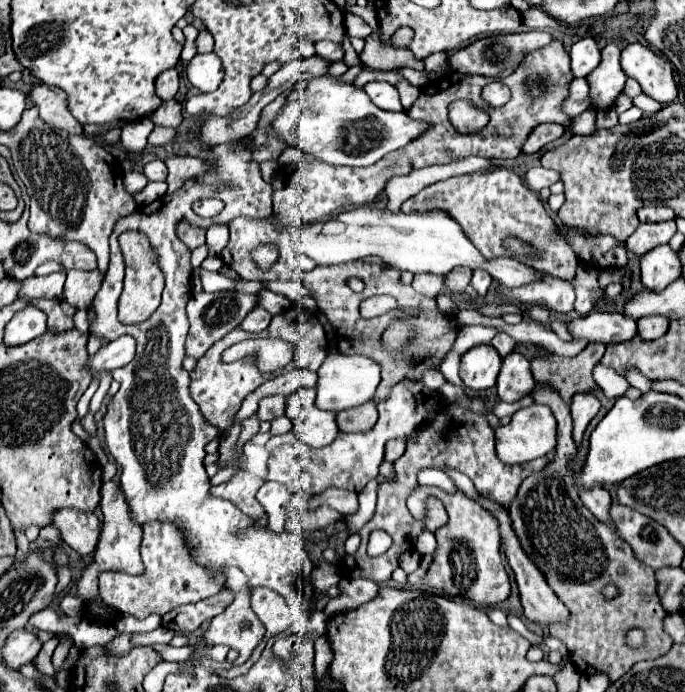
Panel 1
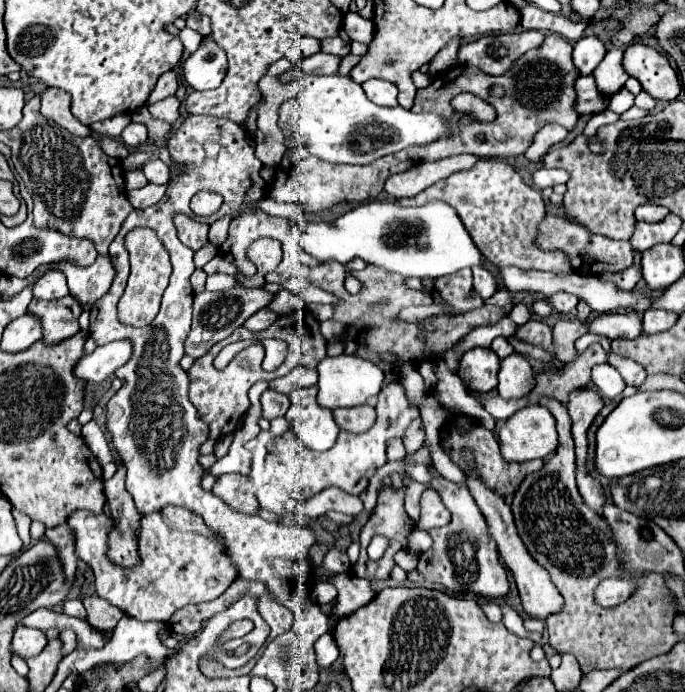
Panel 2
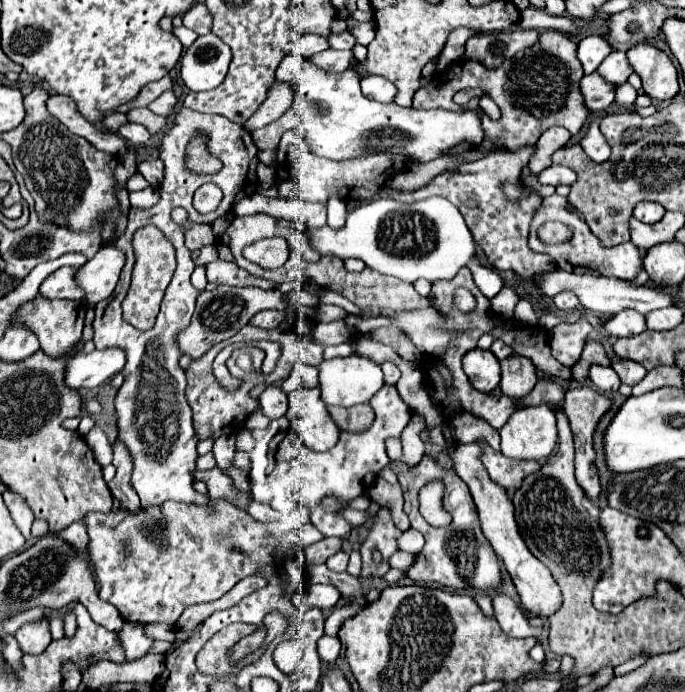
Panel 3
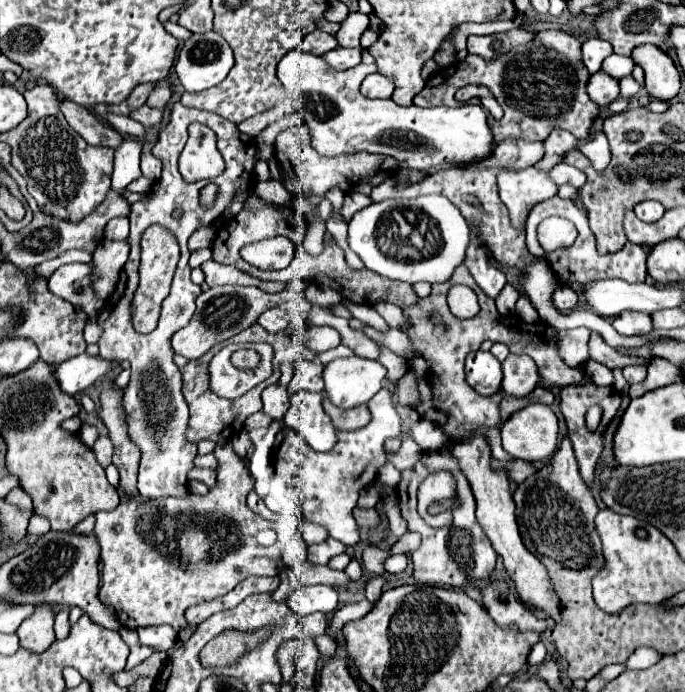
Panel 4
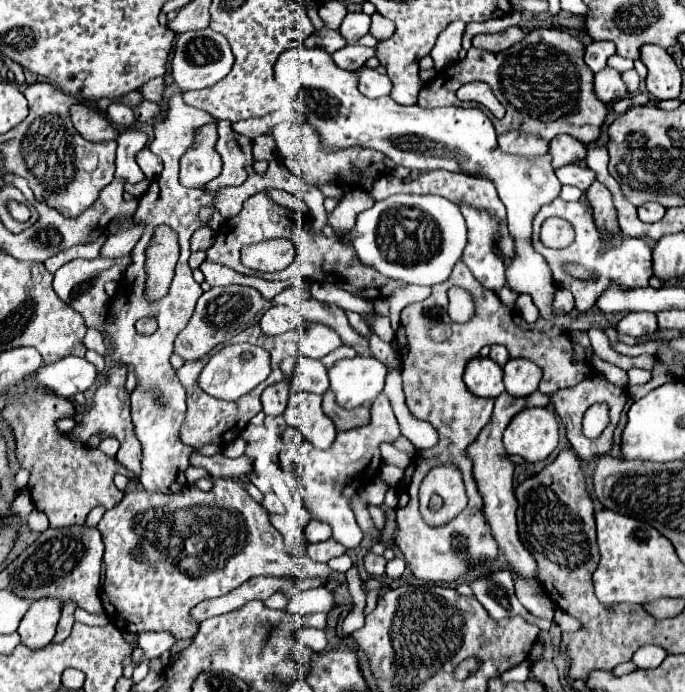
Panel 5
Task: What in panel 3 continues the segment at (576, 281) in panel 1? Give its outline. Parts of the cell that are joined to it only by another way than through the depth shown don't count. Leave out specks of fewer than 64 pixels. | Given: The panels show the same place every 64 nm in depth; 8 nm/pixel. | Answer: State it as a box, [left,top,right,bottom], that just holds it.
[550,320,592,366]

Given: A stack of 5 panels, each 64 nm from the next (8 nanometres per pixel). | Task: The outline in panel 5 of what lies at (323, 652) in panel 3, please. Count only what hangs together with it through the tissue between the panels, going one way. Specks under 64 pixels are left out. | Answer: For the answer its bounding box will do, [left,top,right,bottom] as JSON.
[296,626,328,652]

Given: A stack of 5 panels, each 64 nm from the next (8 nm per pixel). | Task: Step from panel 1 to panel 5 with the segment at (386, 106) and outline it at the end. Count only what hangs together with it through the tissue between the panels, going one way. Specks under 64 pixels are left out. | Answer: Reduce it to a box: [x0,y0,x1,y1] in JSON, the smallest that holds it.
[360,68,392,98]

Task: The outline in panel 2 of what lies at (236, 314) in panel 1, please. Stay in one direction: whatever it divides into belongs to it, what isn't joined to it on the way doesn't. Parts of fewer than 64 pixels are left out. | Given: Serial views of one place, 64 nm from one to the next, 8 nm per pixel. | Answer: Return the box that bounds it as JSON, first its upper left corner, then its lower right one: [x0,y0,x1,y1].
[186,288,272,358]

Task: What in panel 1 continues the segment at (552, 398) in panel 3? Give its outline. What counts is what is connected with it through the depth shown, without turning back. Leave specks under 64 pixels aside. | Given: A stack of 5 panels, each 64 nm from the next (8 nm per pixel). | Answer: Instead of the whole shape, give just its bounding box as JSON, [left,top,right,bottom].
[530,344,604,404]

